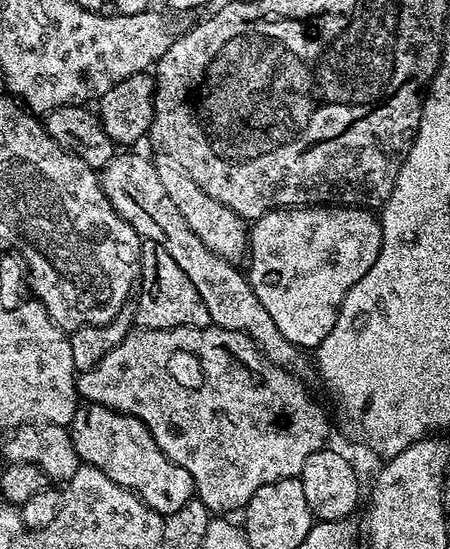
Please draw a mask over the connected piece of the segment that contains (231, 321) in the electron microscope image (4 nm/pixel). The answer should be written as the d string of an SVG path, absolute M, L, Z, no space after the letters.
M132 150L125 152L128 152L125 156L113 155L112 161L102 172L104 193L108 201L114 206L116 213L141 238L150 239L158 246L162 246L166 250L166 254L170 254L170 258L174 258L174 262L178 262L178 266L182 266L182 270L186 270L186 278L190 278L190 282L194 282L194 288L198 290L198 294L206 302L206 310L215 327L234 329L236 332L251 335L273 364L277 366L289 365L289 360L298 355L297 349L274 331L270 314L266 314L262 302L258 302L254 290L248 285L247 277L241 271L239 273L231 261L224 260L221 256L215 256L202 242L202 238L198 238L198 234L194 234L194 230L190 230L186 218L182 218L182 214L178 214L178 206L174 206L174 202L170 202L170 194L166 194L166 186L162 186L162 178L157 165L155 163L153 165L148 164L146 157L135 156Z

